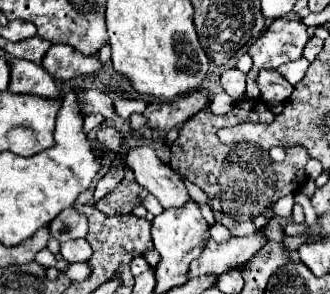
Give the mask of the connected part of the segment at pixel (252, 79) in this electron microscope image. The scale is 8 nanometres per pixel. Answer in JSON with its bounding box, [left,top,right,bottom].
[246,18,308,99]

